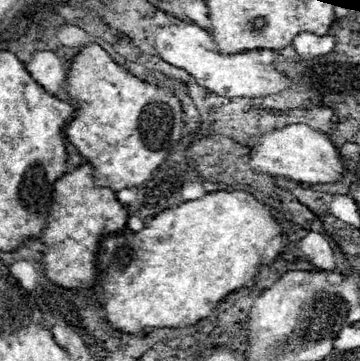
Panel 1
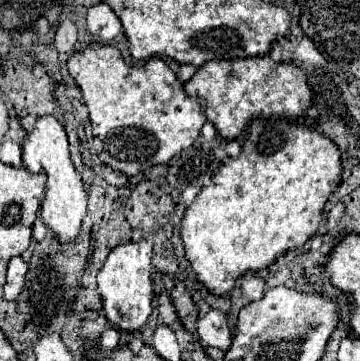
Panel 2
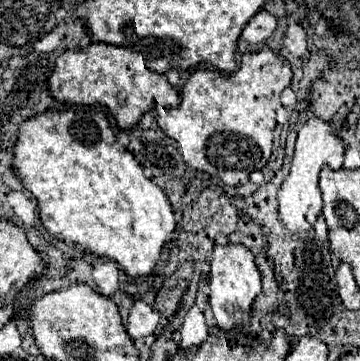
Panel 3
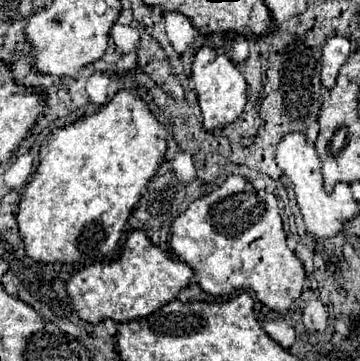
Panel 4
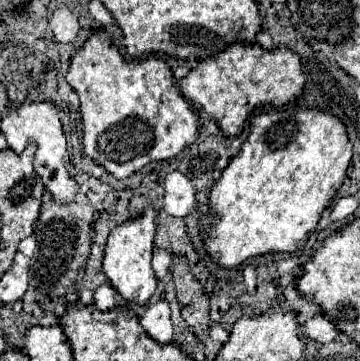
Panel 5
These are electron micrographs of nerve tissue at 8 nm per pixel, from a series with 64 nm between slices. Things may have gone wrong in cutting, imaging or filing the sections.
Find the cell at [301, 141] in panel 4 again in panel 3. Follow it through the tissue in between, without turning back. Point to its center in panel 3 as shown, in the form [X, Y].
[299, 199]

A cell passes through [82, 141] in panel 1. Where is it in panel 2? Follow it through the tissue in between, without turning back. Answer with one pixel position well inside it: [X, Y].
[140, 117]

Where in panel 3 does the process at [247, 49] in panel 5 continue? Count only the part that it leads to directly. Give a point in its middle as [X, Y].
[126, 81]

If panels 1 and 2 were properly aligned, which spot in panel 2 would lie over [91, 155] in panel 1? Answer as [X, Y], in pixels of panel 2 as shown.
[176, 89]

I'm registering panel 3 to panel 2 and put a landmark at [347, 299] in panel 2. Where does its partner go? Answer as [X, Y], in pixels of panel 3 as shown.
[10, 291]

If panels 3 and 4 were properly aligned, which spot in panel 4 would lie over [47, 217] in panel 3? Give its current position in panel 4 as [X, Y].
[45, 154]

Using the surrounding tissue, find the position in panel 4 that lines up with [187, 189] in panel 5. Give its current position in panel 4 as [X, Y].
[172, 173]

